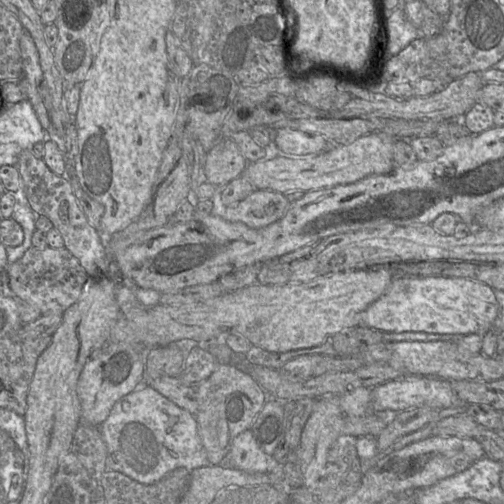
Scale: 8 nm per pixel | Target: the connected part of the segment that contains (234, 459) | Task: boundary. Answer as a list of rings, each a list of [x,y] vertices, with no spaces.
[[[246,430],[234,438],[228,461],[234,468],[246,472],[268,472],[268,455],[257,444],[251,430]]]

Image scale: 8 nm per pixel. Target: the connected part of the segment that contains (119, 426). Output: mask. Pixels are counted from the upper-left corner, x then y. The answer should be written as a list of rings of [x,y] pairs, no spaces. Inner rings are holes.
[[[144,382],[115,403],[109,416],[101,424],[100,431],[107,446],[107,470],[123,473],[141,484],[156,483],[177,468],[183,467],[191,471],[210,465],[198,433],[196,415],[180,408]]]

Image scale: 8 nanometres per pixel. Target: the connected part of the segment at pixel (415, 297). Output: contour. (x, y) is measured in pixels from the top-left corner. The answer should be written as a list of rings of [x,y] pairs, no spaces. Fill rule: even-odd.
[[[446,276],[395,278],[384,293],[360,315],[360,324],[382,332],[425,332],[464,336],[483,336],[493,328],[499,315],[499,304],[494,289],[476,279]]]

